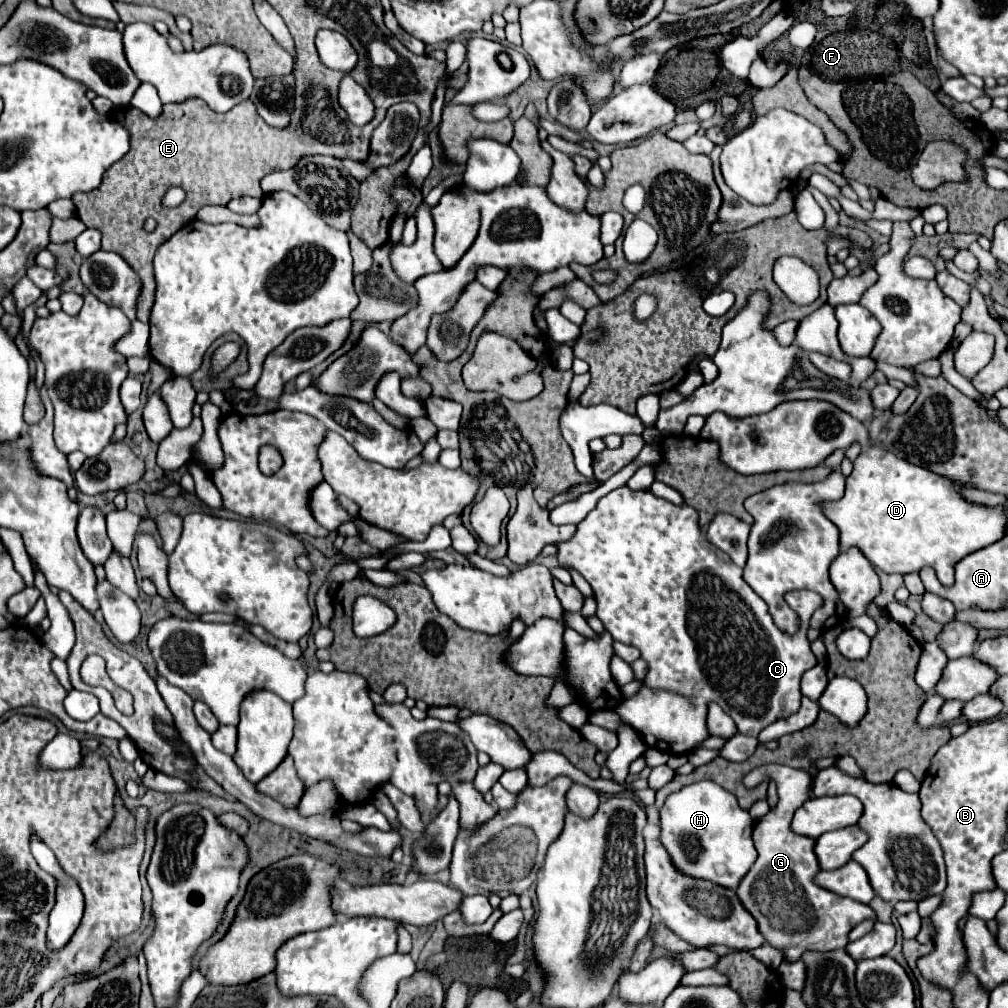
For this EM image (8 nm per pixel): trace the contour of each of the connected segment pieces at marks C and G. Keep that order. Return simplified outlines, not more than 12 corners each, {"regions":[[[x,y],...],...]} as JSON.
{"regions":[[[621,486],[557,542],[643,684],[739,734],[801,706],[783,634],[699,516]],[[781,764],[775,812],[755,824],[759,858],[737,888],[789,962],[837,950],[869,904],[819,888],[815,840],[791,834],[811,778]]]}

